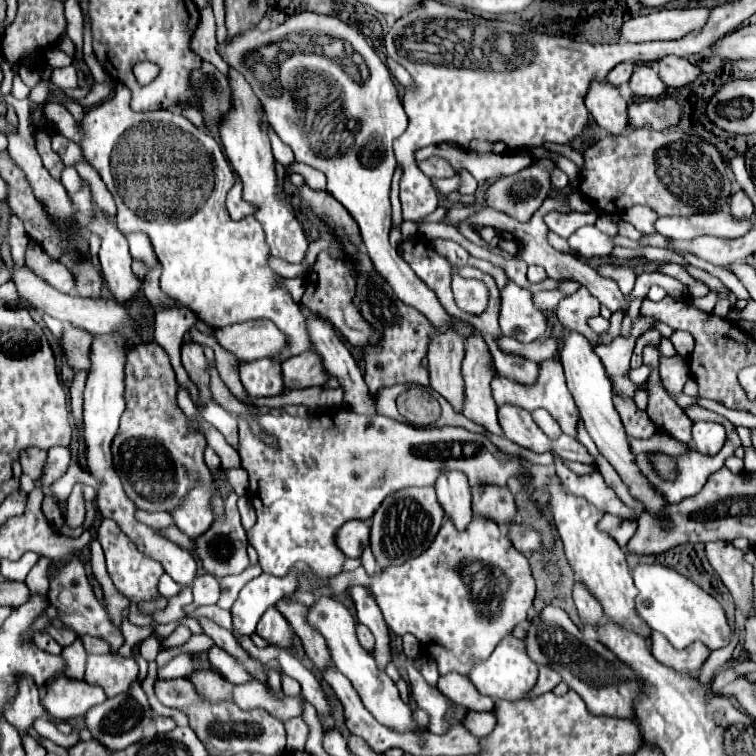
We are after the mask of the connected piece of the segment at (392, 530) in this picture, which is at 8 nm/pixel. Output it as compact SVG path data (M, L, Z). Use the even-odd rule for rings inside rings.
M433 486L403 488L389 494L371 518L371 550L381 568L399 566L429 548L437 530L441 528L443 508L437 502Z

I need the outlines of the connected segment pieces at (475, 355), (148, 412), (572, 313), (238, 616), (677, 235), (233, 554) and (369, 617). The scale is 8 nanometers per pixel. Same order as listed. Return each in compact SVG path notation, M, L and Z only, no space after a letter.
M471 332L465 338L465 358L461 366L463 382L465 382L465 400L463 414L473 422L481 424L487 432L503 436L501 426L495 422L493 406L495 400L491 396L489 382L493 380L493 360L489 358L489 348L477 332Z
M157 342L137 344L129 350L125 366L125 424L119 426L111 452L113 468L123 482L125 494L137 508L147 512L171 512L191 488L195 478L201 478L213 488L211 474L203 462L207 444L201 436L189 432L187 420L177 408L175 392L175 372L167 352Z
M579 288L575 294L563 298L557 306L557 318L561 324L575 328L583 336L591 336L591 344L599 344L599 334L587 324L587 320L593 316L599 316L599 302L587 292L587 288Z
M303 562L295 564L285 578L261 574L259 578L247 582L243 590L239 592L239 598L235 600L231 608L233 616L233 636L237 642L241 642L241 636L251 636L255 632L257 622L261 620L263 612L273 606L279 598L283 598L289 592L295 592L299 585L299 573L311 578L309 568Z
M730 201L724 212L717 214L693 214L693 216L665 216L655 222L659 234L671 240L693 240L697 236L717 236L717 238L739 238L745 236L751 228L751 220L733 220L730 213Z
M229 494L225 500L225 510L223 514L215 516L213 524L209 526L209 530L195 540L195 552L199 552L199 562L203 566L203 570L211 576L215 576L217 580L231 576L231 574L241 574L247 566L249 566L249 556L247 556L247 534L245 528L241 526L241 516L237 510L237 494Z
M349 586L347 592L353 598L357 620L365 624L375 636L375 660L377 666L383 670L385 664L391 660L391 654L389 654L389 628L381 616L381 610L365 586Z

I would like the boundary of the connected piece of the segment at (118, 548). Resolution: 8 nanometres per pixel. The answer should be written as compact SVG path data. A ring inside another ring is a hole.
M113 520L101 522L101 526L97 530L97 540L103 546L103 552L107 558L107 570L109 570L113 584L117 586L117 590L123 592L135 604L141 600L153 600L157 596L157 582L163 574L163 566L157 560L139 552L139 548L121 532L121 528Z

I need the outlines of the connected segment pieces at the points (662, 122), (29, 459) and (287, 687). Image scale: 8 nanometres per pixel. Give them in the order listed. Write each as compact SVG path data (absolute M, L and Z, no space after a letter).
M663 96L663 98L645 100L645 102L639 102L639 104L633 102L633 104L629 104L627 114L629 114L629 124L627 124L629 130L637 130L637 128L645 128L645 126L649 126L651 130L669 130L671 126L679 124L683 108L679 106L679 102L675 98L665 98Z
M29 448L29 450L21 452L21 466L23 466L21 490L23 492L31 492L31 486L35 486L37 478L41 476L41 466L45 462L45 456L47 456L47 452L37 450L37 448Z
M282 674L282 688L287 696L296 696L301 693L301 685L299 682L286 674Z

